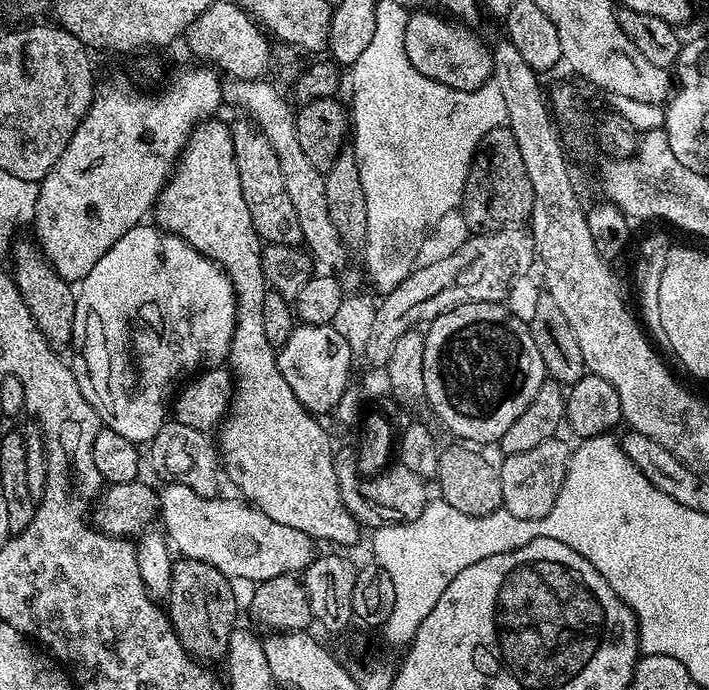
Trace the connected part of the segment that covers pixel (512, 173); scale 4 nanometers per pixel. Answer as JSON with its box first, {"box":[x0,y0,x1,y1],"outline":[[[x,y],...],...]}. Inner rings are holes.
{"box":[462,126,534,234],"outline":[[[505,126],[490,130],[484,135],[482,151],[477,155],[464,187],[462,213],[464,212],[465,222],[472,227],[471,231],[476,234],[497,232],[503,228],[520,226],[531,217],[533,202],[534,190],[530,182],[530,174],[526,172],[526,162],[522,160],[522,150],[518,146],[518,142],[514,140],[511,128]]]}

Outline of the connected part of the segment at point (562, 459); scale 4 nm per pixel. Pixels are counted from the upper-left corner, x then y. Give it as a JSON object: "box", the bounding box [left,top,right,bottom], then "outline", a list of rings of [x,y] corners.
{"box":[498,438,570,520],"outline":[[[553,438],[541,442],[523,454],[510,454],[499,461],[498,467],[502,478],[502,508],[503,511],[514,514],[519,520],[537,520],[554,506],[562,484],[566,478],[570,444],[561,438]]]}

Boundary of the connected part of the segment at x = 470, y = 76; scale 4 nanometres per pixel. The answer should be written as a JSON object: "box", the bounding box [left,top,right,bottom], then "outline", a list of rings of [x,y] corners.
{"box":[406,11,493,91],"outline":[[[413,11],[406,22],[406,54],[412,65],[434,82],[454,90],[474,91],[493,79],[492,48],[484,45],[482,37],[471,36],[463,23],[444,16]]]}

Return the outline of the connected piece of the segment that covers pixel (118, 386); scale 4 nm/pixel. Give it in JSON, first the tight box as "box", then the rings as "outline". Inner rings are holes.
{"box":[74,222,236,446],"outline":[[[141,222],[138,226],[126,230],[126,234],[122,234],[122,238],[118,238],[118,242],[114,242],[114,246],[110,246],[110,250],[102,254],[102,258],[98,258],[94,270],[90,270],[90,274],[86,274],[86,278],[79,281],[76,293],[74,344],[75,347],[80,347],[80,368],[78,364],[75,373],[80,380],[80,388],[84,391],[84,397],[90,402],[90,406],[94,406],[94,410],[100,416],[101,425],[114,430],[114,434],[122,434],[122,438],[134,442],[137,446],[144,446],[153,441],[159,433],[159,428],[169,419],[170,405],[181,385],[197,369],[218,368],[227,361],[230,342],[234,338],[236,306],[236,287],[232,284],[230,277],[224,273],[224,269],[183,238],[175,236],[172,232],[164,231],[152,222]]]}

